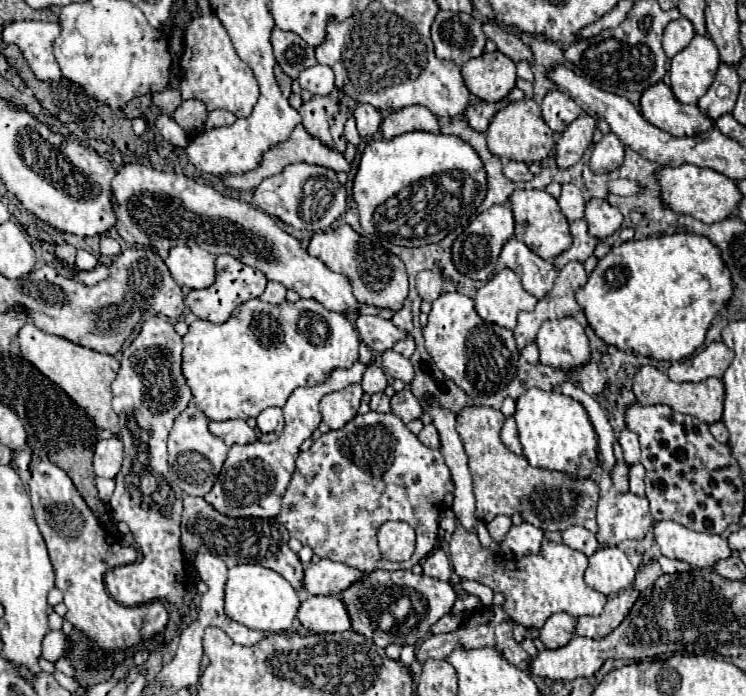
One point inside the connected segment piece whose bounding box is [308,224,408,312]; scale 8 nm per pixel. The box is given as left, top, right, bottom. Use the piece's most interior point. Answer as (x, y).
(378, 277)

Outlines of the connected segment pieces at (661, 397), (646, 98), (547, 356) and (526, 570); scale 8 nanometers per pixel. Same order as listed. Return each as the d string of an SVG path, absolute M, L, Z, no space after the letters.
M642 366L638 368L636 376L634 376L634 386L632 392L636 396L636 400L642 406L652 406L652 404L666 404L676 412L682 414L690 414L696 416L698 420L706 422L706 424L714 424L722 420L722 406L724 406L724 382L720 378L708 378L696 384L690 382L672 382L664 372L656 370L654 366Z
M664 82L650 86L642 94L640 110L652 126L678 138L704 134L714 128L714 122L704 116L696 104L678 102L670 86L666 86Z
M574 316L546 320L536 336L540 362L552 368L576 368L590 360L590 346L584 328Z
M456 522L456 530L450 540L450 560L460 578L480 582L492 588L492 592L502 592L506 598L502 610L512 622L526 628L542 628L544 622L556 612L568 612L574 618L584 614L598 616L606 604L606 596L584 582L588 558L566 544L544 540L538 554L522 556L514 562L514 568L506 568L506 560L502 556L488 552L474 532L468 532L460 522Z

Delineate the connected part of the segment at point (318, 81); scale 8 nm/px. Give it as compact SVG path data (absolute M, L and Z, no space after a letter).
M316 64L312 68L306 68L300 74L300 86L304 90L308 90L310 94L320 94L320 96L328 96L336 86L334 86L334 72L328 66Z

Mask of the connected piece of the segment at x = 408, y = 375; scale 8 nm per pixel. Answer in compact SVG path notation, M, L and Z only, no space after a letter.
M386 350L382 354L382 368L386 370L388 376L400 378L404 384L410 384L414 378L412 362L408 358L404 358L402 354L396 354L394 350Z

